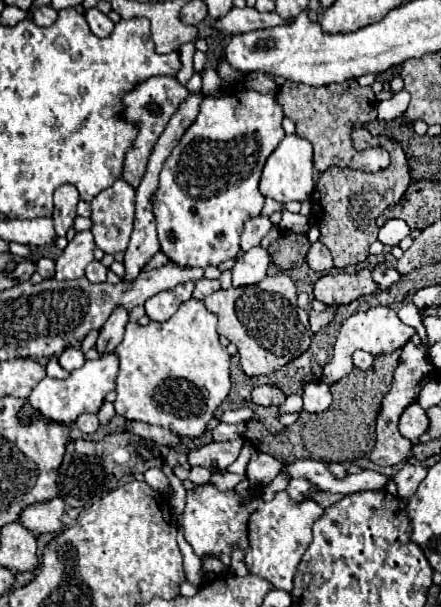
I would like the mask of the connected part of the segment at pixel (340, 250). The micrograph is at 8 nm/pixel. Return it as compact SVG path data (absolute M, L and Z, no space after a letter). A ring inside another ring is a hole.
M362 130L354 132L356 148L364 150L370 146L384 146L388 148L392 156L392 164L386 170L368 174L360 170L350 170L350 168L340 168L340 166L330 166L328 170L320 172L316 176L314 184L314 194L312 194L312 222L320 228L320 242L326 244L334 256L334 266L336 268L346 268L346 266L358 266L368 258L368 248L372 242L378 238L378 226L376 218L392 204L400 202L402 196L406 194L410 186L410 168L406 154L402 146L390 138L390 136L376 136L370 138L370 134L364 134Z

